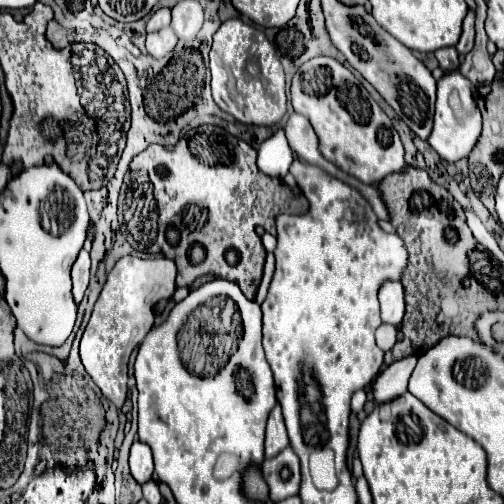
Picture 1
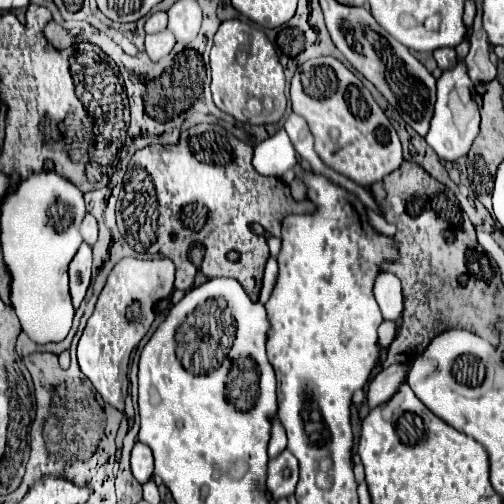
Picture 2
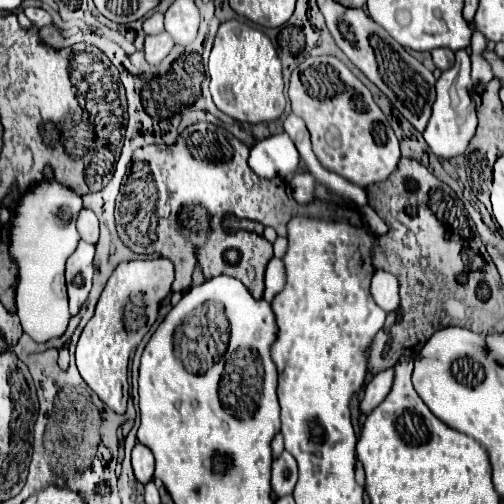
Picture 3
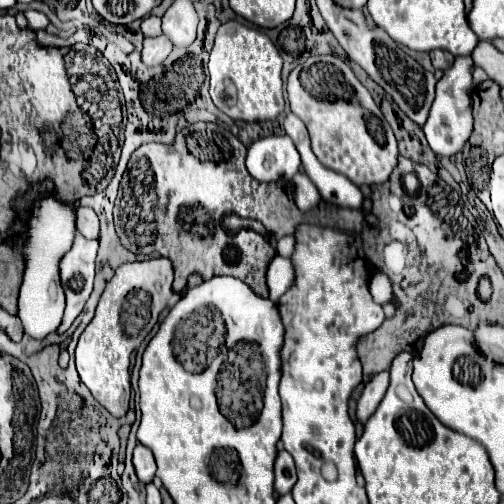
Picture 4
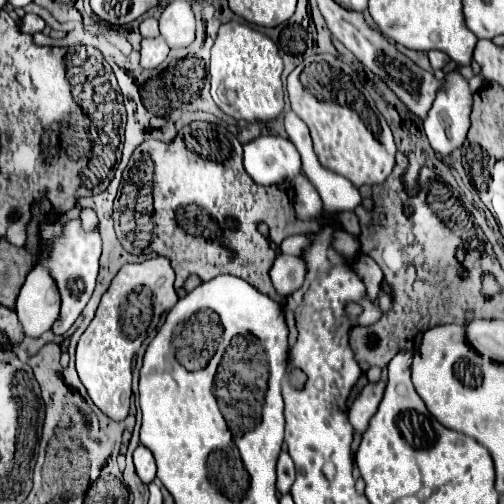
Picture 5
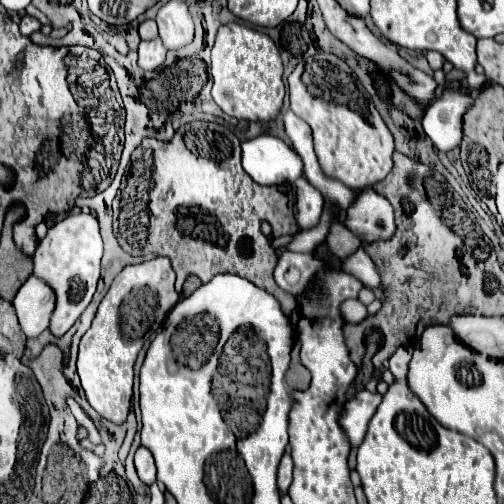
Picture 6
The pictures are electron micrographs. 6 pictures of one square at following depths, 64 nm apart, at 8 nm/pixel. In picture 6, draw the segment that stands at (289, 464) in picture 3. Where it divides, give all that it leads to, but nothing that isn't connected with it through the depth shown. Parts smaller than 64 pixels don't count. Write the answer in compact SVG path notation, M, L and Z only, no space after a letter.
M286 452L286 454L282 456L280 466L278 466L278 488L280 488L280 492L286 494L288 488L290 488L290 484L292 484L292 458L290 458L290 454Z

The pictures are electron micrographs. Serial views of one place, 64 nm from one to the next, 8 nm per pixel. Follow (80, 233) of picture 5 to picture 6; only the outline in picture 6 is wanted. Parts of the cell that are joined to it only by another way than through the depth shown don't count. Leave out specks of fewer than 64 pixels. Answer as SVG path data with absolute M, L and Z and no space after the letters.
M80 212L54 224L36 248L34 274L48 282L48 286L52 286L52 290L56 292L56 312L52 314L50 322L50 332L54 336L66 334L84 312L84 308L90 304L100 278L100 258L102 238L98 232L98 220L90 212Z

